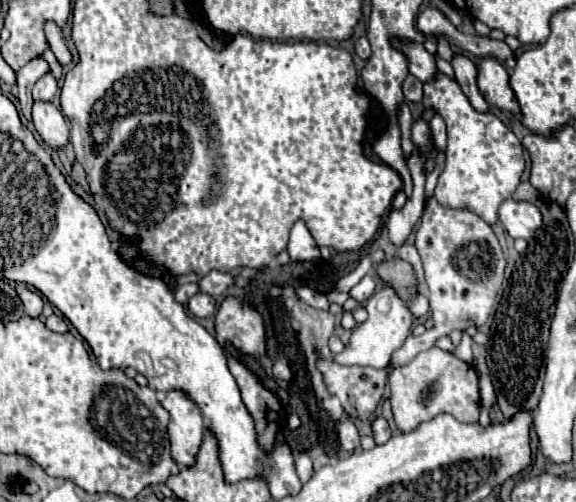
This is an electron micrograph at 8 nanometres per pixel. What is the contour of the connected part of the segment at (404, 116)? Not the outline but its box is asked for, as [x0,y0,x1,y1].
[399,104,413,158]

